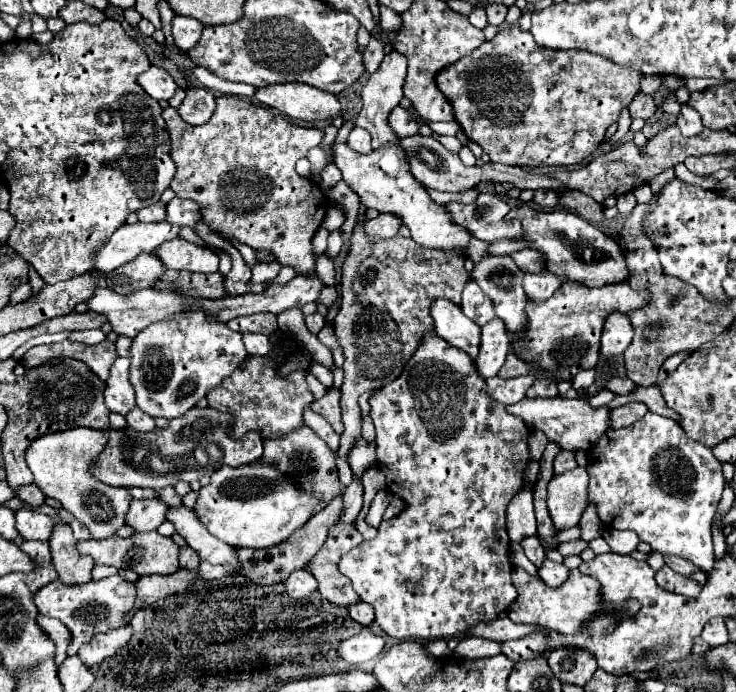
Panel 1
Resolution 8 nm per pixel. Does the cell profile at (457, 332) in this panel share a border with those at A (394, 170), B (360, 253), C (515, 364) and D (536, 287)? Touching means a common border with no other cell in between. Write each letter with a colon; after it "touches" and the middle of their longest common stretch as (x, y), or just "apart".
A: apart
B: touches (431, 303)
C: apart
D: apart

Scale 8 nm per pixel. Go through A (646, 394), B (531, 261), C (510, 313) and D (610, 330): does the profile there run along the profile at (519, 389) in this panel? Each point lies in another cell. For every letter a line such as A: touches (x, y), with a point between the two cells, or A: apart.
A: apart
B: apart
C: apart
D: apart

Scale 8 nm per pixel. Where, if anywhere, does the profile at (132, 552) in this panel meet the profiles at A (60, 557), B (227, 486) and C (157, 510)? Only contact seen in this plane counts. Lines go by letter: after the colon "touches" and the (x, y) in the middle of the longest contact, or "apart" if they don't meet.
A: touches (81, 555)
B: apart
C: touches (145, 531)

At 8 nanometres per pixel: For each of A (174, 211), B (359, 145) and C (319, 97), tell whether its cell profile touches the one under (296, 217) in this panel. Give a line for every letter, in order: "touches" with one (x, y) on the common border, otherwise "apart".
A: touches (194, 201)
B: apart
C: touches (272, 109)

